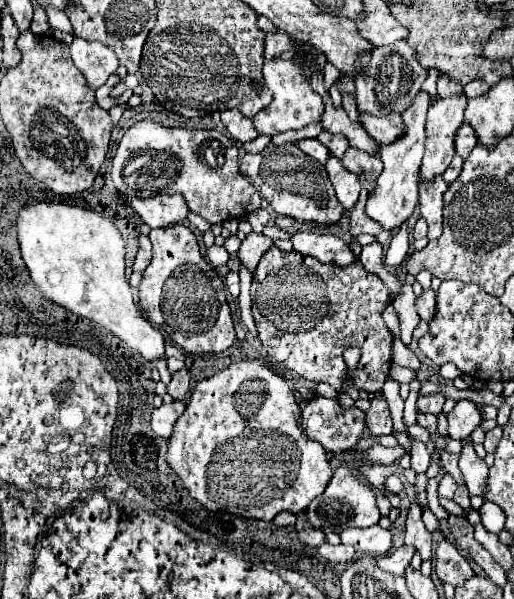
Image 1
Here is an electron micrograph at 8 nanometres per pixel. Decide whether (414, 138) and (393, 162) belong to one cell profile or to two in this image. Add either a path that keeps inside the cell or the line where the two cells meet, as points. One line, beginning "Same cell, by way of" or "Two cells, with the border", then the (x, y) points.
Same cell, by way of (399, 149)

